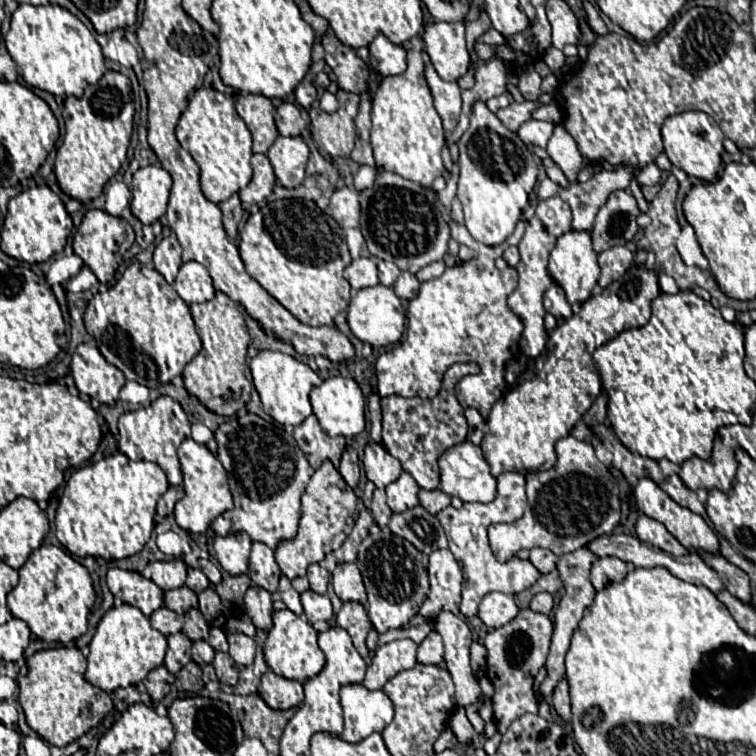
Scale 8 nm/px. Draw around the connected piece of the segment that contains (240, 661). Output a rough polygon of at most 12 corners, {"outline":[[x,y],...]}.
{"outline":[[229,633],[229,655],[241,665],[255,659],[255,641],[243,633]]}

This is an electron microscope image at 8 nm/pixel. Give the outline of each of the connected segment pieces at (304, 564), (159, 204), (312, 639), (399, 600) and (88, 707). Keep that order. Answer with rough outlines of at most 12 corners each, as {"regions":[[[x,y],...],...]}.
{"regions":[[[331,461],[313,473],[293,539],[275,547],[289,579],[339,549],[357,495]],[[133,173],[131,211],[143,225],[165,215],[171,175]],[[289,609],[273,613],[263,655],[281,677],[323,669],[317,631]],[[387,529],[357,565],[379,633],[405,627],[429,593],[425,553]],[[77,647],[37,651],[16,679],[27,725],[65,747],[111,697]]]}

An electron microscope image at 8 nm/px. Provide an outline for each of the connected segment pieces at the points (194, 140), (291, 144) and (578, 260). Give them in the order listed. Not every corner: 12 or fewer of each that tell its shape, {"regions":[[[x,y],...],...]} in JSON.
{"regions":[[[197,89],[175,135],[221,203],[251,181],[251,133],[231,97]],[[277,137],[267,157],[277,179],[295,187],[309,147],[303,137]],[[589,231],[559,237],[547,273],[571,305],[599,279]]]}

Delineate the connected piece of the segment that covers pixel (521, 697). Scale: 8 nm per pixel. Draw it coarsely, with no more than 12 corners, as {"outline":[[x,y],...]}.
{"outline":[[529,607],[485,635],[501,733],[537,713],[553,623]]}

